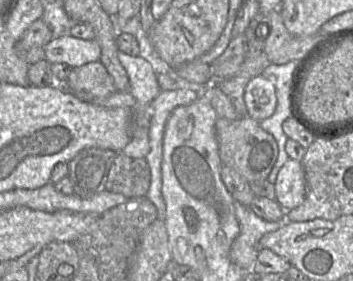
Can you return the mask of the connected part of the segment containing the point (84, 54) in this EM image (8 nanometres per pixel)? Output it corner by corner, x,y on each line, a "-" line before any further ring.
71,35
51,39
44,51
48,62
65,63
71,67
99,61
101,57
101,47
95,39
84,40

